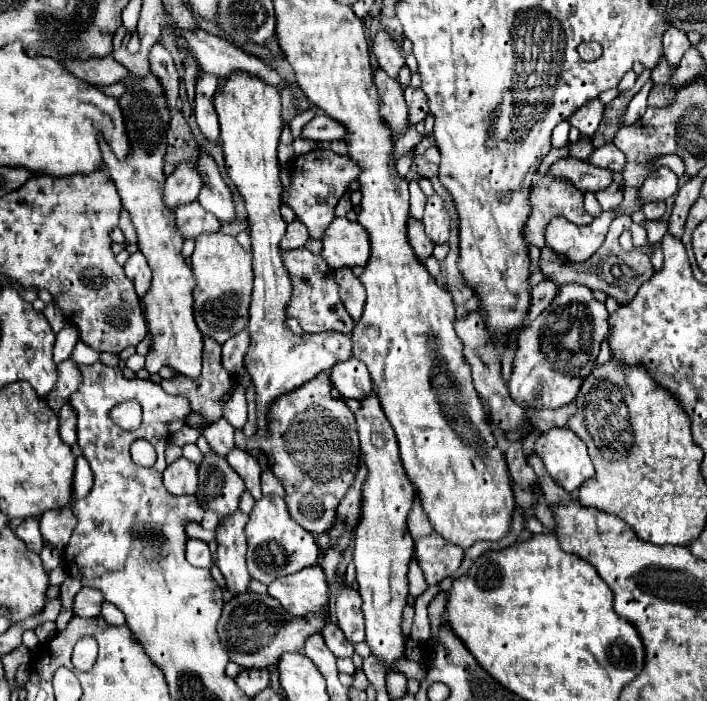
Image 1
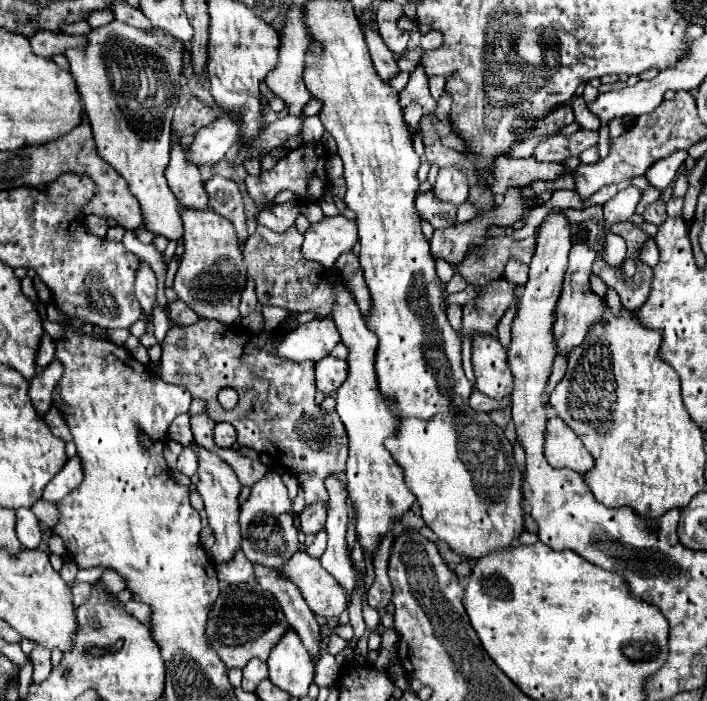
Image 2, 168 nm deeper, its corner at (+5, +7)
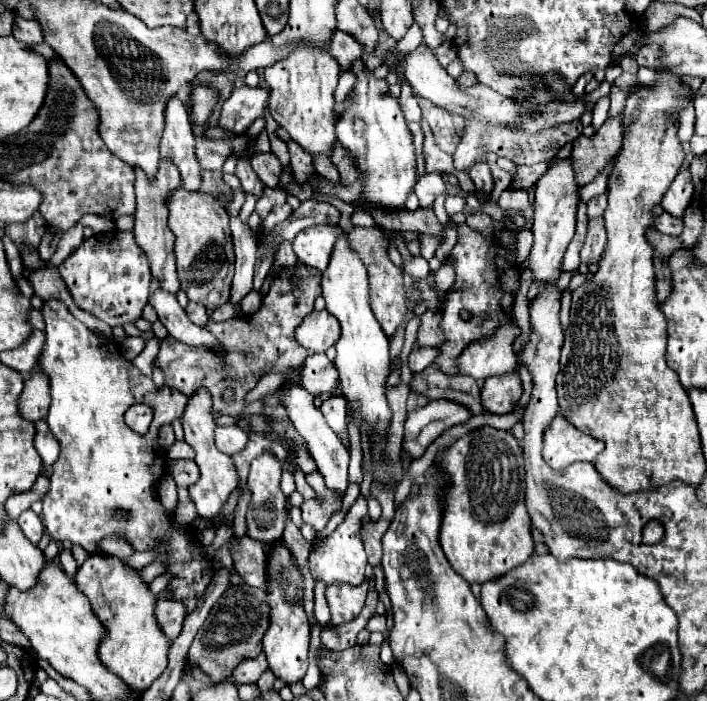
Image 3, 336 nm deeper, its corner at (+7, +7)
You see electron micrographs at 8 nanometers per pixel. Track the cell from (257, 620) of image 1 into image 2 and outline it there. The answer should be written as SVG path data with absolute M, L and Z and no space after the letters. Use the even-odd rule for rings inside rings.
M254 579L246 581L246 583L238 583L238 585L228 585L222 589L220 597L216 599L216 605L212 607L210 615L208 615L208 623L206 623L206 637L210 647L214 649L214 653L222 659L222 663L226 665L226 669L244 669L244 665L252 659L258 657L262 661L268 659L268 653L272 651L272 647L276 645L276 641L280 641L280 637L284 635L284 631L288 629L288 621L284 619L284 613L278 605L278 601L272 595L266 595L258 583Z

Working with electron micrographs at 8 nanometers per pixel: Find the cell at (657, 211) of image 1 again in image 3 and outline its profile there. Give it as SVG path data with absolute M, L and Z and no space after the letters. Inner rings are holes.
M662 213L654 219L654 229L662 231L662 233L668 233L668 235L680 235L682 233L682 221L668 215L668 213Z

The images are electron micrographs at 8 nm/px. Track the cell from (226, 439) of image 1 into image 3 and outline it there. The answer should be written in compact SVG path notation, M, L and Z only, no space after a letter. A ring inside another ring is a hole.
M232 425L232 427L216 427L216 447L226 453L226 455L234 455L238 451L242 451L248 443L248 435Z

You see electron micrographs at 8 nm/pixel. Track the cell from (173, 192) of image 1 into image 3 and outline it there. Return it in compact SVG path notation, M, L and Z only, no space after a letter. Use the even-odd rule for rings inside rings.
M248 85L236 87L222 105L218 127L234 135L242 135L258 117L264 115L266 101L268 101L266 89L260 87L252 89Z

